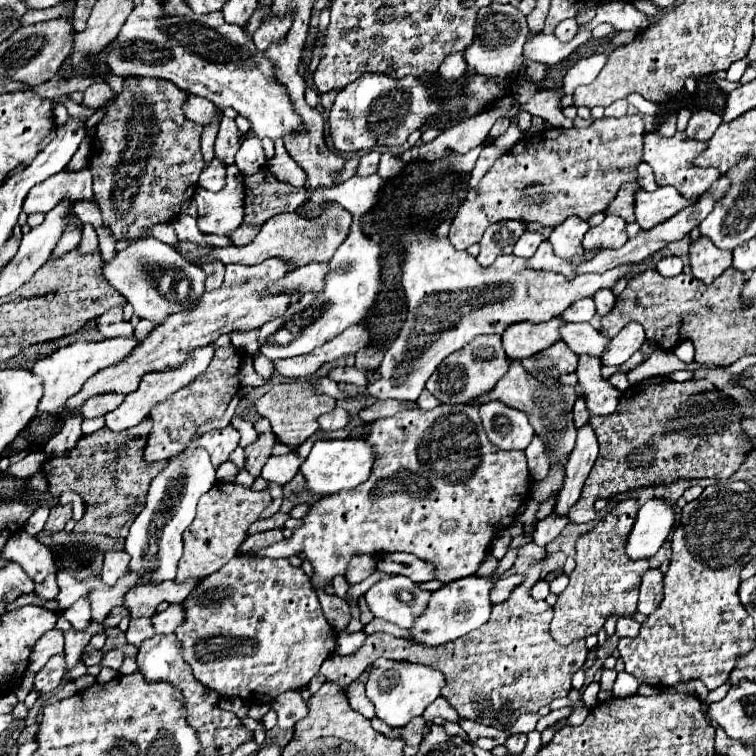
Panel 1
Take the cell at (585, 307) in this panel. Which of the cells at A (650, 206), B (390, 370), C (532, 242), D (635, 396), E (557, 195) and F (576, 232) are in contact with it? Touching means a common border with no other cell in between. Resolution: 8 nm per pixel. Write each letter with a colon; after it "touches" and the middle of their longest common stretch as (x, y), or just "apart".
A: apart
B: touches (573, 303)
C: apart
D: apart
E: apart
F: apart

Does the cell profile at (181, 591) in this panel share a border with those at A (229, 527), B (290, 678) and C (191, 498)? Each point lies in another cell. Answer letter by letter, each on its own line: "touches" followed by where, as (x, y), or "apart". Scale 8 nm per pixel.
A: touches (185, 580)
B: touches (189, 592)
C: touches (163, 581)

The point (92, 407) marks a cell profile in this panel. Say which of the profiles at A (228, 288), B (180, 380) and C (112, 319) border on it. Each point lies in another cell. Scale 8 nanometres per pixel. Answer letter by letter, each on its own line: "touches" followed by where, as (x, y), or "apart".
A: touches (100, 394)
B: touches (115, 408)
C: apart

